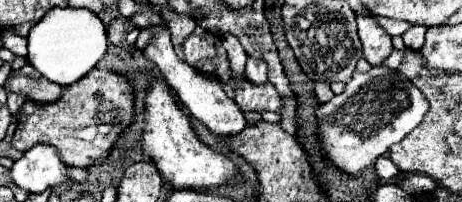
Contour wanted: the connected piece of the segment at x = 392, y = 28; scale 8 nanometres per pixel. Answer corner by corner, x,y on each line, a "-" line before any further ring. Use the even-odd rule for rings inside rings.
377,17
377,19
379,19
379,23
381,23
381,27
387,29
387,33
389,33
391,37
395,37
395,35
403,35
405,31
409,31
409,29
413,27
413,23
399,21
399,19
383,19
383,17

